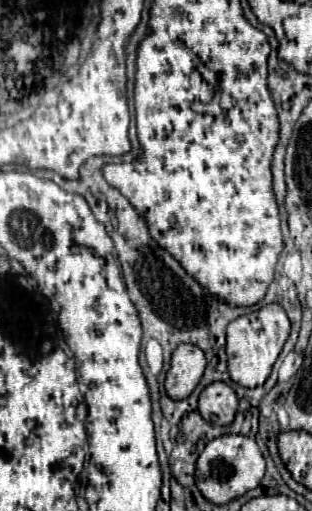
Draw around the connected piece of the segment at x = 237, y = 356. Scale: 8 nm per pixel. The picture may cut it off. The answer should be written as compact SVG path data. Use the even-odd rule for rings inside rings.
M265 304L257 312L239 316L237 320L229 322L227 326L227 362L229 362L229 374L235 384L241 384L245 388L261 386L279 358L285 340L289 338L291 322L285 314L285 310L279 304Z

